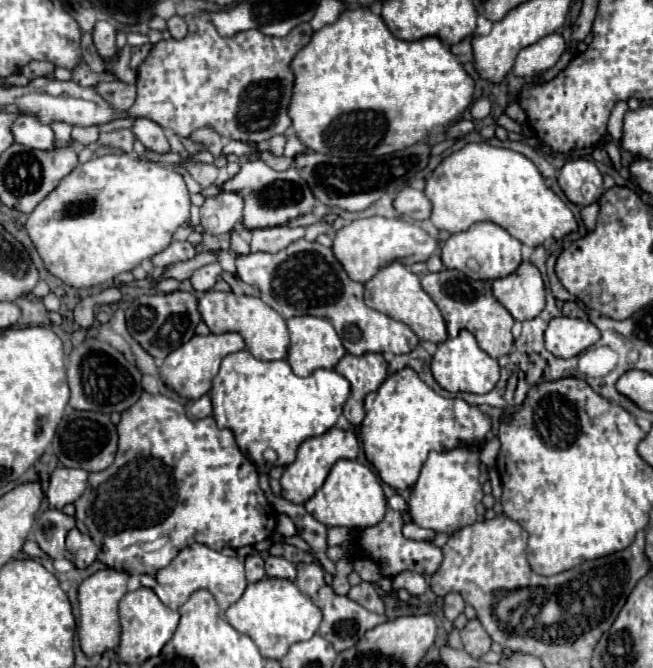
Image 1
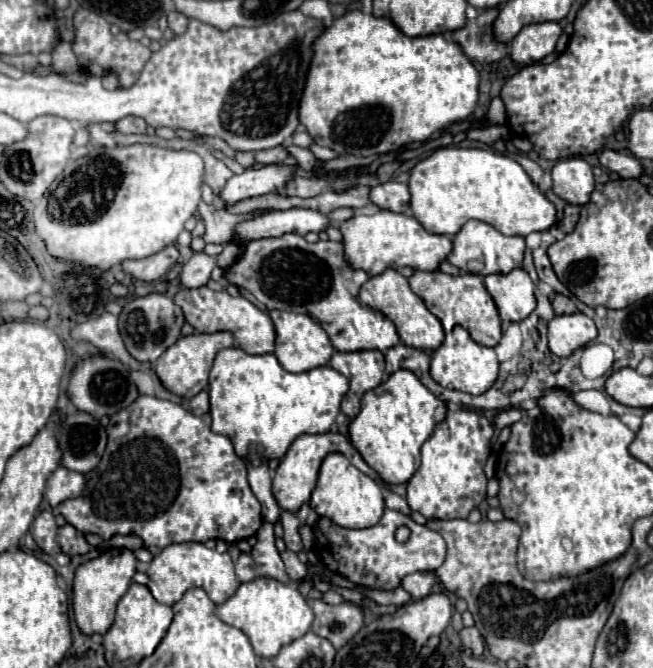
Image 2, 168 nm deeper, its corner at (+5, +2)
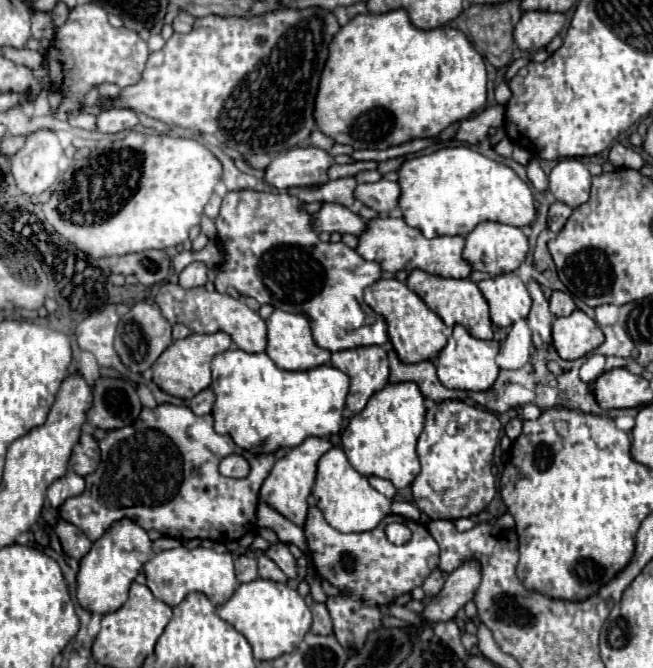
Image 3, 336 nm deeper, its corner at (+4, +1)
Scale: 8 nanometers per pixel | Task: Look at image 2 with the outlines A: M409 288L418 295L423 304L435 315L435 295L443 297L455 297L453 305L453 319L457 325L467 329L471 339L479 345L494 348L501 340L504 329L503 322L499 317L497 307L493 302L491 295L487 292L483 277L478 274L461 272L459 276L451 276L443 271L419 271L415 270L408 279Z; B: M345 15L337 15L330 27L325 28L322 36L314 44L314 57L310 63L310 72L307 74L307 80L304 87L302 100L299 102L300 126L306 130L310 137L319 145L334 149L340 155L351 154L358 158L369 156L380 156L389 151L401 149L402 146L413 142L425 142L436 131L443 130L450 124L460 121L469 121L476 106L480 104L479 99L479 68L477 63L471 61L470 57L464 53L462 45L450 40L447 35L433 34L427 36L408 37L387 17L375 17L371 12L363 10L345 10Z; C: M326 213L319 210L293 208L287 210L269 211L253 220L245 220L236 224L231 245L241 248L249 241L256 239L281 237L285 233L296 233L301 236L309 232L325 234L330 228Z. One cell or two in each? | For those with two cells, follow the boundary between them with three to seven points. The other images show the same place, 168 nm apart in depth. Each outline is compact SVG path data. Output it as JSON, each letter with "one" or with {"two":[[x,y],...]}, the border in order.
{"A":"one","B":"one","C":"one"}

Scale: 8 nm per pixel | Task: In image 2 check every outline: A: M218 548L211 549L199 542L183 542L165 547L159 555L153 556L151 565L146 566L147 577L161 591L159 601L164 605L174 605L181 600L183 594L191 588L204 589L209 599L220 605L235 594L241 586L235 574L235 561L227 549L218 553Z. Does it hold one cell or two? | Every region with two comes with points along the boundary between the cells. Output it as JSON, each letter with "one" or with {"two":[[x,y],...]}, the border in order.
{"A":"one"}

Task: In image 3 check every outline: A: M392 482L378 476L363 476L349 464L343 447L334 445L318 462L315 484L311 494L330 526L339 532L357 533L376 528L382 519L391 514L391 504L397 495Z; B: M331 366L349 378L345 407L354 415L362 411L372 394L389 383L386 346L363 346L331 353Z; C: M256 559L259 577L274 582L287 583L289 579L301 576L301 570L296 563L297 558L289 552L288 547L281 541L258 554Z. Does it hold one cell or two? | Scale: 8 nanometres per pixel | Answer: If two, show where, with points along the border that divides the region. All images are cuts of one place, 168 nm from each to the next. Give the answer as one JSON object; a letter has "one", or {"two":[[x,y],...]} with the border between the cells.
{"A":{"two":[[368,477],[367,481],[391,501]]},"B":"one","C":{"two":[[264,552],[276,565],[288,579]]}}

